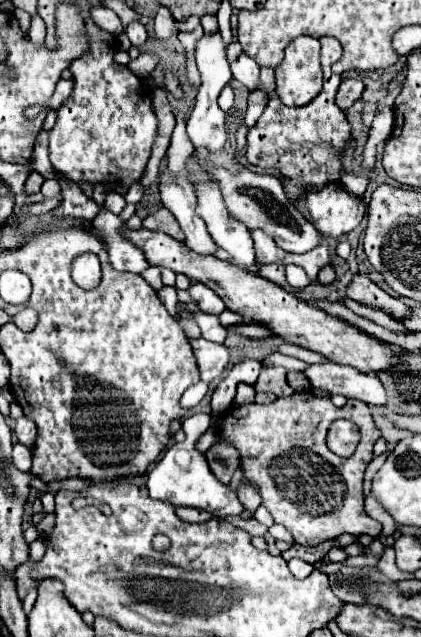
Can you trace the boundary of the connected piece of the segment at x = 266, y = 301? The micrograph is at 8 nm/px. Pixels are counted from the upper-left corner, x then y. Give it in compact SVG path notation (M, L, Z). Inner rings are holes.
M139 229L139 231L127 231L127 235L133 239L133 243L137 243L137 247L141 247L145 251L145 257L149 259L151 265L167 267L175 273L187 275L193 281L201 281L203 285L213 289L223 299L223 303L227 305L229 311L265 325L273 335L281 337L287 343L311 349L311 351L327 357L329 361L335 361L341 365L351 365L363 373L389 369L393 365L393 351L389 351L389 347L385 343L359 331L357 327L349 325L347 321L341 321L337 317L327 315L325 311L321 311L317 307L311 307L309 303L297 299L293 293L287 293L279 285L275 285L255 273L239 271L231 263L221 261L213 255L193 253L181 241L177 241L165 233Z

